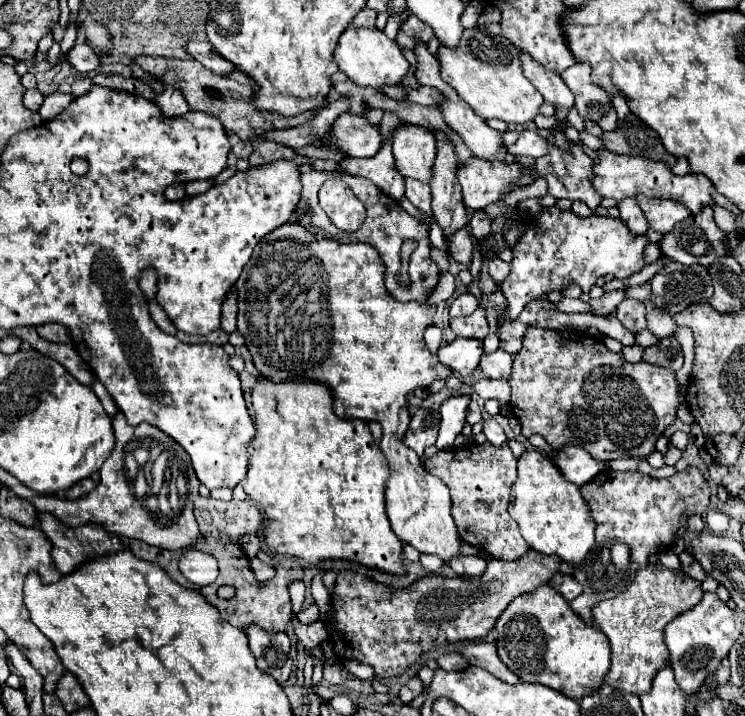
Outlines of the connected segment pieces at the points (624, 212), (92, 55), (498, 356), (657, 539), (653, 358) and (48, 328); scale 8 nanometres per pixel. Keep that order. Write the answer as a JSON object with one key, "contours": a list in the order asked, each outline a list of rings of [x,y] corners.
{"contours":[[[[626,198],[626,200],[622,200],[618,208],[620,208],[620,218],[622,218],[622,222],[630,228],[632,234],[640,236],[640,234],[644,234],[644,232],[648,230],[648,224],[646,224],[646,220],[644,220],[644,214],[642,214],[642,210],[640,210],[636,198]]],[[[76,44],[68,54],[66,54],[68,62],[72,64],[72,68],[76,68],[78,72],[86,74],[86,72],[92,72],[100,66],[100,58],[98,54],[94,52],[92,46],[88,44]]],[[[498,348],[490,354],[482,354],[478,366],[488,378],[508,378],[512,372],[512,354]]],[[[698,468],[676,472],[670,478],[656,480],[640,472],[600,472],[592,482],[580,488],[592,518],[596,522],[598,542],[624,542],[630,548],[630,572],[648,564],[648,556],[670,548],[680,528],[680,514],[704,514],[710,502],[710,488]]],[[[674,336],[666,338],[666,340],[660,340],[658,344],[654,344],[650,348],[644,348],[644,358],[642,360],[648,362],[648,364],[662,366],[662,368],[670,368],[674,372],[678,368],[682,368],[682,364],[684,364],[680,344],[678,344],[678,340]]],[[[42,324],[36,328],[36,332],[50,342],[70,342],[68,330],[62,324]]]]}

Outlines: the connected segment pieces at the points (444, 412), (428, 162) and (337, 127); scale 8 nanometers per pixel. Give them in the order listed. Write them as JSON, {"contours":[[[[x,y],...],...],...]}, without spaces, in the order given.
{"contours":[[[[450,396],[448,400],[442,402],[440,406],[442,422],[440,422],[440,434],[436,442],[438,450],[454,448],[454,440],[466,424],[466,408],[470,400],[472,400],[470,396]]],[[[400,122],[392,132],[392,152],[402,176],[430,180],[436,160],[436,136],[430,130]]],[[[344,112],[332,124],[332,146],[342,150],[346,156],[370,158],[382,146],[382,134],[378,126],[366,122],[364,116]]]]}

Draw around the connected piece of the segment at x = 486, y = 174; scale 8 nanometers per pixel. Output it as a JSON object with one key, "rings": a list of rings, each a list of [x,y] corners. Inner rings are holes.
{"rings":[[[472,156],[456,174],[464,204],[472,210],[484,210],[488,204],[498,202],[504,194],[512,192],[512,180],[522,172],[520,164],[504,164],[500,160],[488,162]]]}

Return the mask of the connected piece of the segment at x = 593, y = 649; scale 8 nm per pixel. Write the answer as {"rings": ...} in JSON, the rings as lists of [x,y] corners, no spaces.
{"rings":[[[550,584],[512,600],[496,622],[496,646],[500,660],[522,682],[544,684],[572,700],[582,700],[600,690],[610,668],[608,638],[598,628],[580,622]]]}

